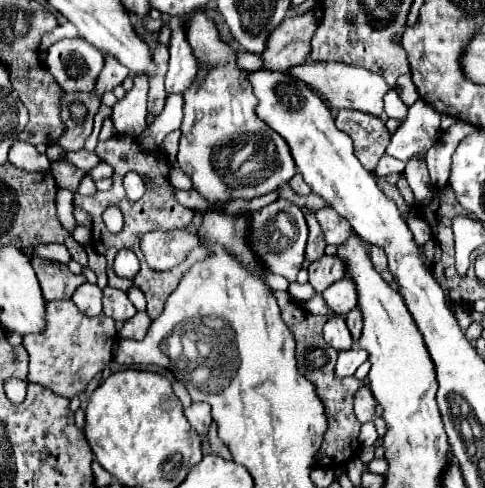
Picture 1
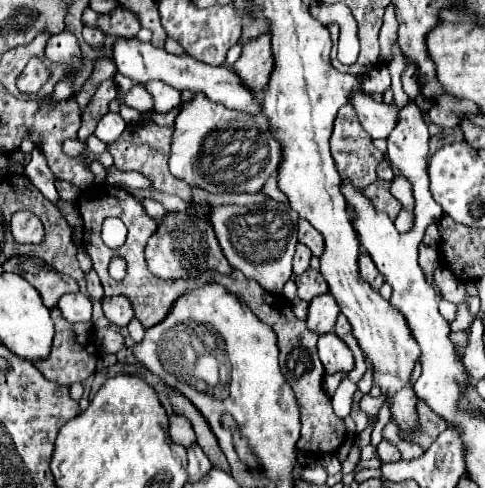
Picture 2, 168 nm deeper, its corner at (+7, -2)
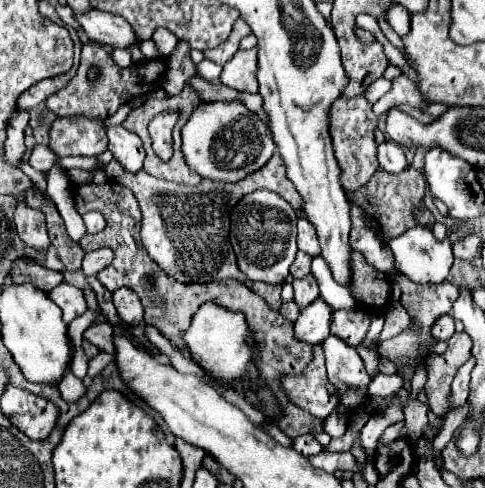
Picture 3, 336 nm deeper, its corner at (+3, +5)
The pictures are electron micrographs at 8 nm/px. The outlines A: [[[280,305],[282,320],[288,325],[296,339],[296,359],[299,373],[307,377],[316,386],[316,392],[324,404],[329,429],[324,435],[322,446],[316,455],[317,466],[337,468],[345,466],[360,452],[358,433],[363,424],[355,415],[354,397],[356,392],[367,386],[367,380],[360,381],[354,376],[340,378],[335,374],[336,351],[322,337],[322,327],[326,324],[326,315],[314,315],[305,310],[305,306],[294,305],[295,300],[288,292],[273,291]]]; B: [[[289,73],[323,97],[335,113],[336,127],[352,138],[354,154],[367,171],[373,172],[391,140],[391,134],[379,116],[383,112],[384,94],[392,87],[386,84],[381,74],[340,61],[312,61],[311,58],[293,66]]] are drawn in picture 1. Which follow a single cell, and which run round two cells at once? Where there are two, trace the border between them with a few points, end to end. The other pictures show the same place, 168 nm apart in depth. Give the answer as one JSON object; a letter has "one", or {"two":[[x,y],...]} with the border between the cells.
{"A":"one","B":{"two":[[335,113],[341,109],[355,109],[369,112],[378,117]]}}

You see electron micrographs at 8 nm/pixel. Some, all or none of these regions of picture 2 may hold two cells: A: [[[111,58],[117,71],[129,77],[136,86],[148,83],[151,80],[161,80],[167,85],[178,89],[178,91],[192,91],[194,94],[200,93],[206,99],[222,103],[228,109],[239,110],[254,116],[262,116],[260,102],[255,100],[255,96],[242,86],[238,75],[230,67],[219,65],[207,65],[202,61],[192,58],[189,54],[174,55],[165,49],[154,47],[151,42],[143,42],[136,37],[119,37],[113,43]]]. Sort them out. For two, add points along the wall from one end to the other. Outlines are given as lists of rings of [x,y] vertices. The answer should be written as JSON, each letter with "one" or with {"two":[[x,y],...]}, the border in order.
{"A":"one"}

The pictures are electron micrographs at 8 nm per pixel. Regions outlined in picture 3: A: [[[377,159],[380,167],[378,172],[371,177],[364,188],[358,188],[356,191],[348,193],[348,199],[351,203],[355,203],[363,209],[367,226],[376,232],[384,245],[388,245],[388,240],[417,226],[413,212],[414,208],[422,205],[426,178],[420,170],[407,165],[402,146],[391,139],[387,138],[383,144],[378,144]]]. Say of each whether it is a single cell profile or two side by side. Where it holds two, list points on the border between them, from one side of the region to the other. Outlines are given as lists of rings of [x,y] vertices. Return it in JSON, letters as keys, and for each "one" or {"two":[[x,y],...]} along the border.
{"A":{"two":[[408,166],[396,173],[380,169]]}}

